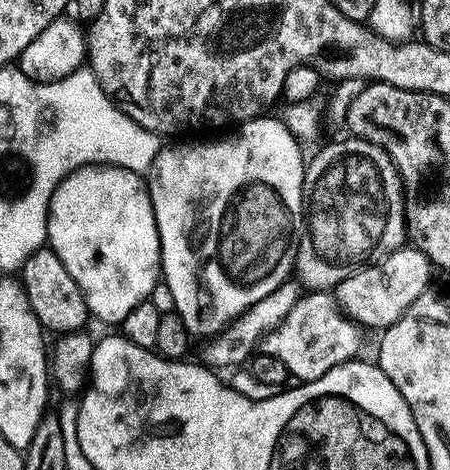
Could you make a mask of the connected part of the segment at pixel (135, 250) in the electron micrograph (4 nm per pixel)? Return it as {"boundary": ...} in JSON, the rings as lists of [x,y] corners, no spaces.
{"boundary":[[[91,164],[89,166],[79,166],[77,170],[72,171],[70,175],[57,188],[54,189],[54,195],[50,198],[50,212],[46,219],[46,236],[49,249],[54,251],[64,268],[76,280],[76,284],[82,289],[86,296],[86,306],[89,307],[91,315],[102,322],[114,322],[120,324],[136,304],[147,301],[154,290],[154,285],[160,282],[160,247],[158,245],[158,225],[154,219],[154,205],[150,203],[150,191],[143,175],[133,174],[130,170],[125,170],[122,166],[108,166],[105,164]]]}

